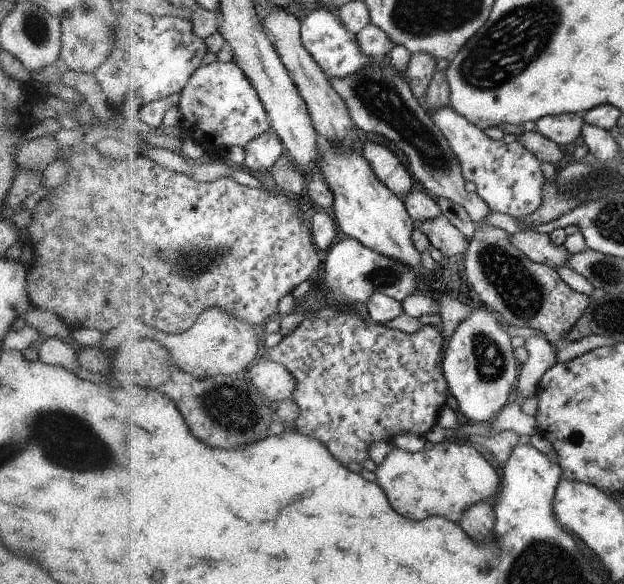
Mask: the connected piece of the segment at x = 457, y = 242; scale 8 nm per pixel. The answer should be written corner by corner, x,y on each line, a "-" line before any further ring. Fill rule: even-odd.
443,214
432,218
432,220
414,221
413,227
416,230
420,228
426,234
431,248
440,250
445,258
466,255
469,239
454,227

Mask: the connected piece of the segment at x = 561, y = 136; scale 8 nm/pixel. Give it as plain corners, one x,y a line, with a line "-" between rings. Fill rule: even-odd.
579,113
545,116
536,121
537,131
558,146
572,144
582,135
583,117

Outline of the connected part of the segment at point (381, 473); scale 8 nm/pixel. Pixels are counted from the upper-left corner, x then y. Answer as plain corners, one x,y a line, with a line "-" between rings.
456,442
434,443
431,450
408,452
393,446
392,451
378,465
370,465
376,474
376,484
390,498
390,506
408,518
426,518
430,514
444,516
460,522
464,512
478,502
492,504
494,496
500,494
500,478
486,458
470,448
470,444

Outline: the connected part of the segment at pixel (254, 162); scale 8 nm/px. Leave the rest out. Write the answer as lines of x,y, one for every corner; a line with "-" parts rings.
270,130
247,146
246,168
250,173
271,171
273,166
287,153
282,138

